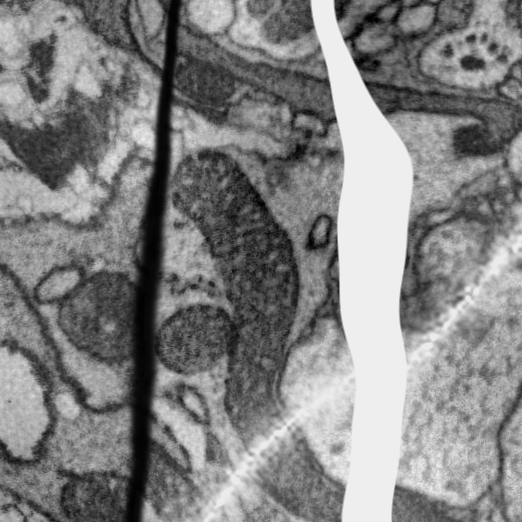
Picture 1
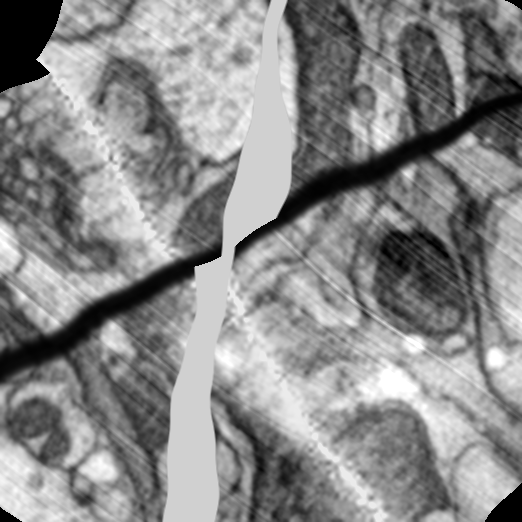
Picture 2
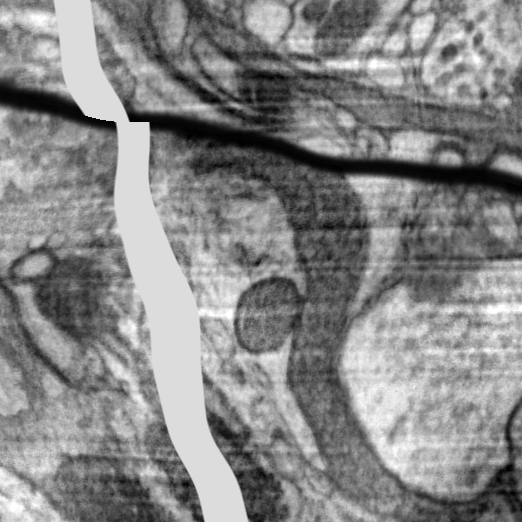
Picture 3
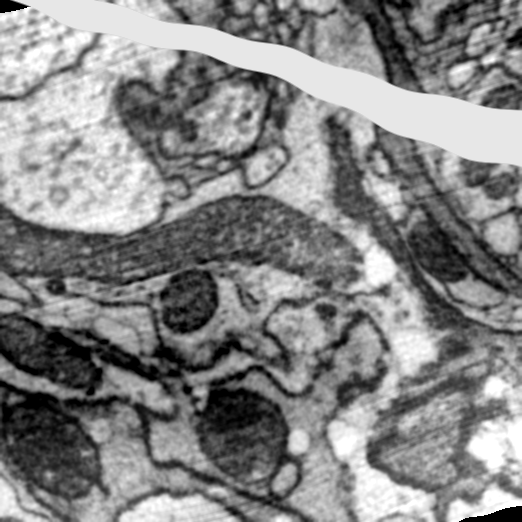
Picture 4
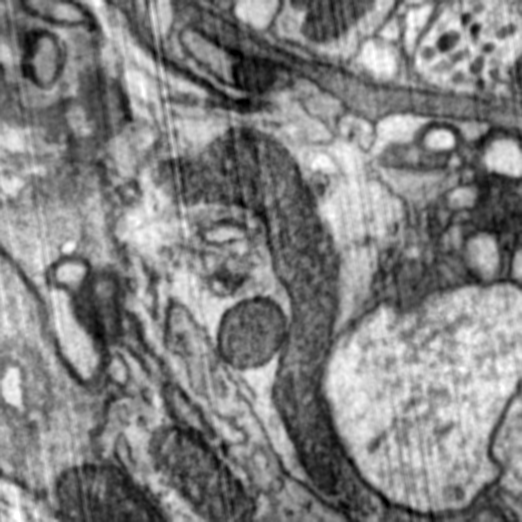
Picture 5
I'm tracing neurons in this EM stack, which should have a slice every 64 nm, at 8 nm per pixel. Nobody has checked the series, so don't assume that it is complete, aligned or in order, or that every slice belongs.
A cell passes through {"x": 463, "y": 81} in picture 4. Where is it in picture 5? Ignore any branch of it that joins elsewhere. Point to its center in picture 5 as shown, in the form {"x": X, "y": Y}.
{"x": 392, "y": 32}

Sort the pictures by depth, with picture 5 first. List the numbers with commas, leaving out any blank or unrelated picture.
5, 3, 1, 4, 2

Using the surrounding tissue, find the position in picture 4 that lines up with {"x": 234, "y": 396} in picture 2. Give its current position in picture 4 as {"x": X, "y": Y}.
{"x": 402, "y": 286}

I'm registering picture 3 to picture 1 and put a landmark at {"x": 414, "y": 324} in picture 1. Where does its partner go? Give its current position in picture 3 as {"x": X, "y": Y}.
{"x": 426, "y": 298}

